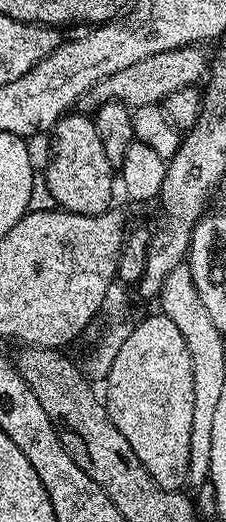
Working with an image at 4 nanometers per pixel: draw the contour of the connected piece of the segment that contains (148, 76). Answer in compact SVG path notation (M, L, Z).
M192 45L165 53L153 53L153 57L145 57L145 61L137 61L137 65L129 65L129 69L121 69L121 73L113 73L113 77L93 85L93 89L89 89L83 96L82 106L96 109L103 103L118 101L134 109L141 105L162 104L169 93L177 93L177 89L198 84L198 79L200 82L208 74L209 55L203 49L202 46Z

